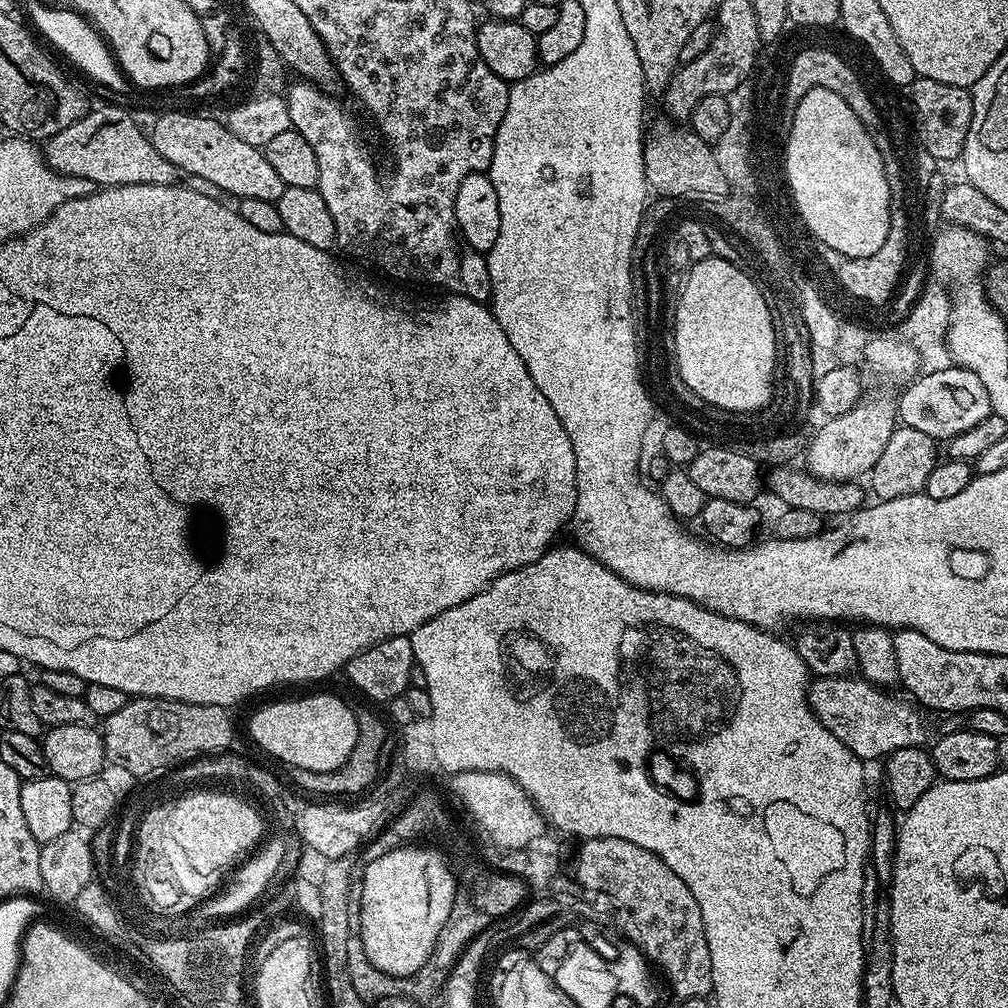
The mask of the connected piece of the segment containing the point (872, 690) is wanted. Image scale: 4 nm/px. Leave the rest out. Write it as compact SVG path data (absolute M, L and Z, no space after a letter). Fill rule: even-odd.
M855 675L822 676L813 679L808 686L808 707L859 760L871 762L881 756L887 758L902 747L923 745L924 720L921 709L907 699L891 696L891 691L876 687L869 680Z

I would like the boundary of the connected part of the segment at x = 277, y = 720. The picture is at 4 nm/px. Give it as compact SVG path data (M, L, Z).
M304 696L301 700L280 700L258 709L248 724L248 732L262 751L288 764L289 769L336 771L354 750L358 722L353 705L336 696Z

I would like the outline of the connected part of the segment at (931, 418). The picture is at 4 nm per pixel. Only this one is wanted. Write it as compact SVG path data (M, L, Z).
M947 366L937 372L925 371L917 375L901 391L898 401L898 420L901 425L914 427L928 434L935 442L953 440L958 434L978 426L982 418L992 415L990 397L986 394L986 386L978 382L970 370Z

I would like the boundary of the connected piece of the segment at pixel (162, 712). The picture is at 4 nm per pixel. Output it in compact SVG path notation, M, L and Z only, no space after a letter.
M149 696L129 698L120 710L102 720L102 735L104 738L104 755L109 765L116 765L137 778L143 776L160 776L171 768L179 769L191 761L203 757L215 757L229 751L232 744L232 715L229 709L222 706L202 706L187 704L173 700L159 700Z

